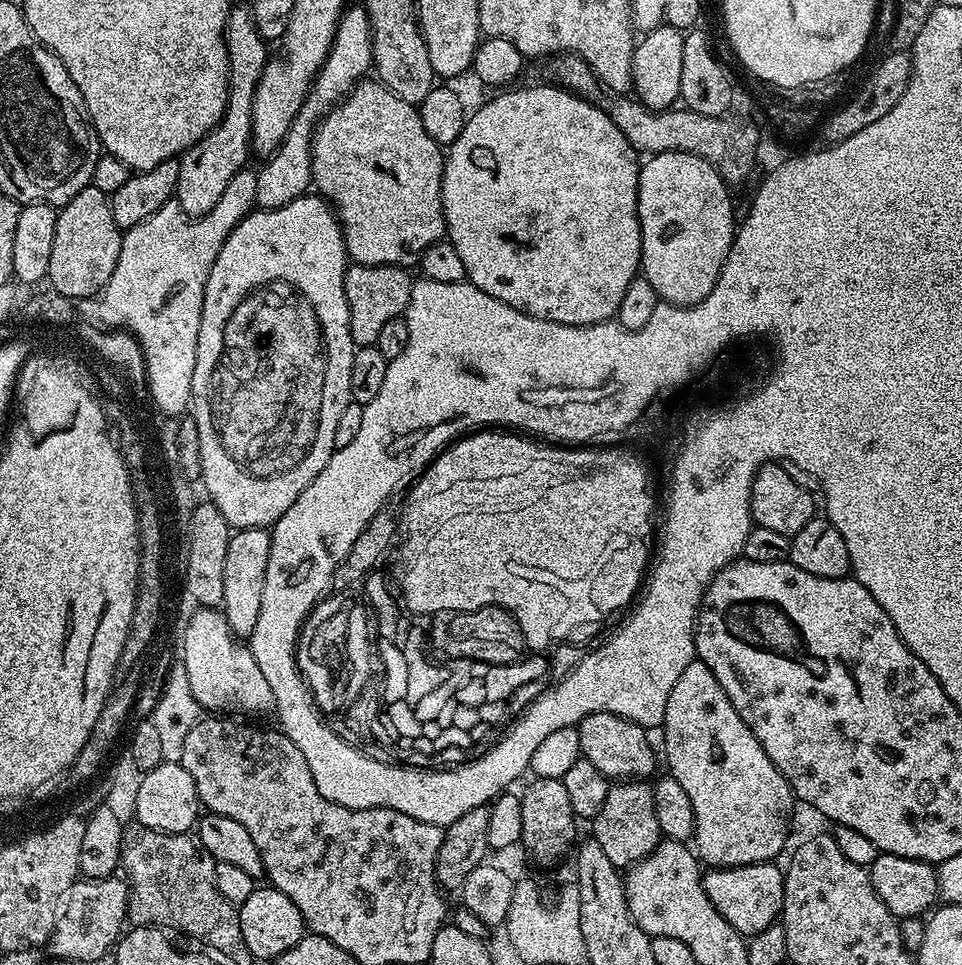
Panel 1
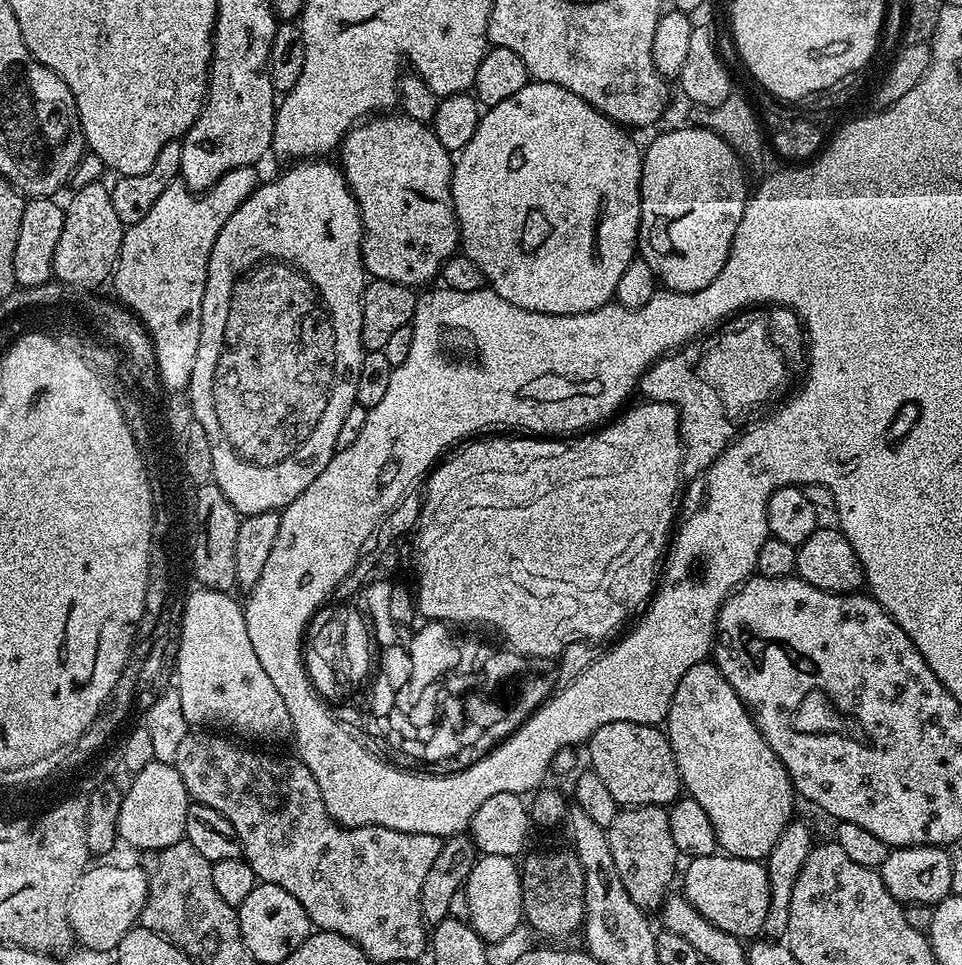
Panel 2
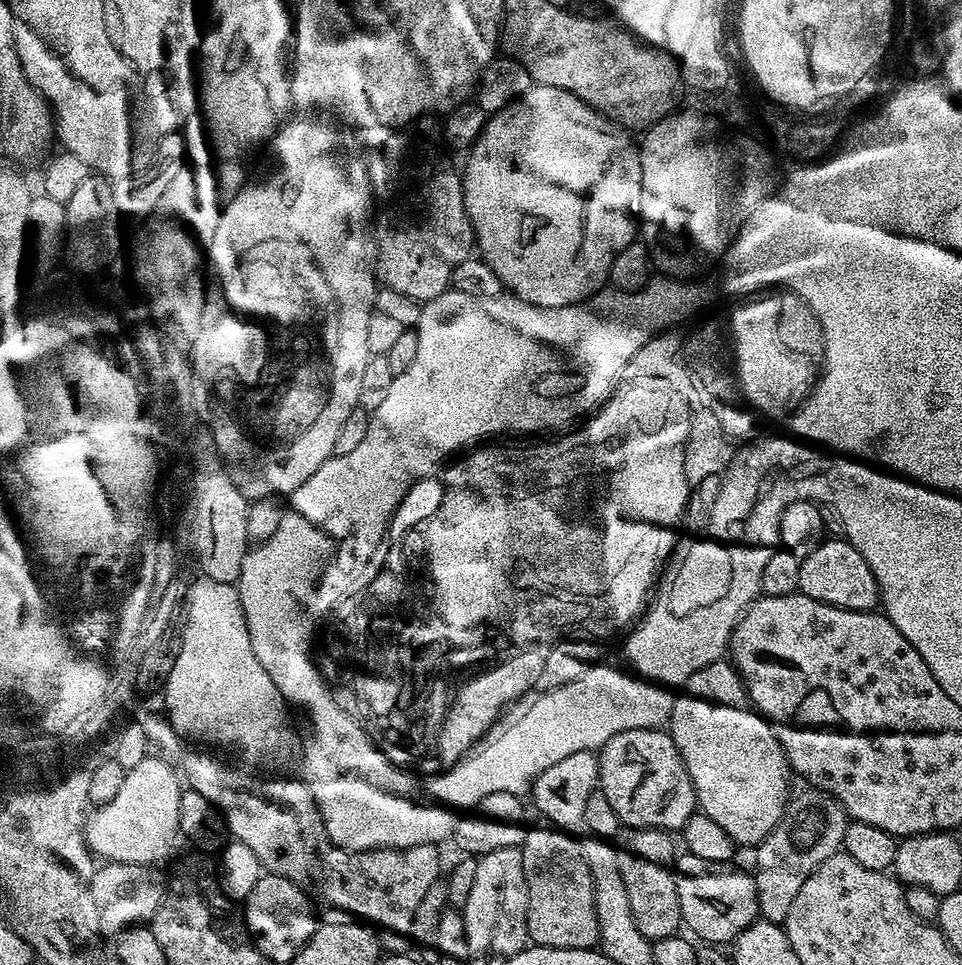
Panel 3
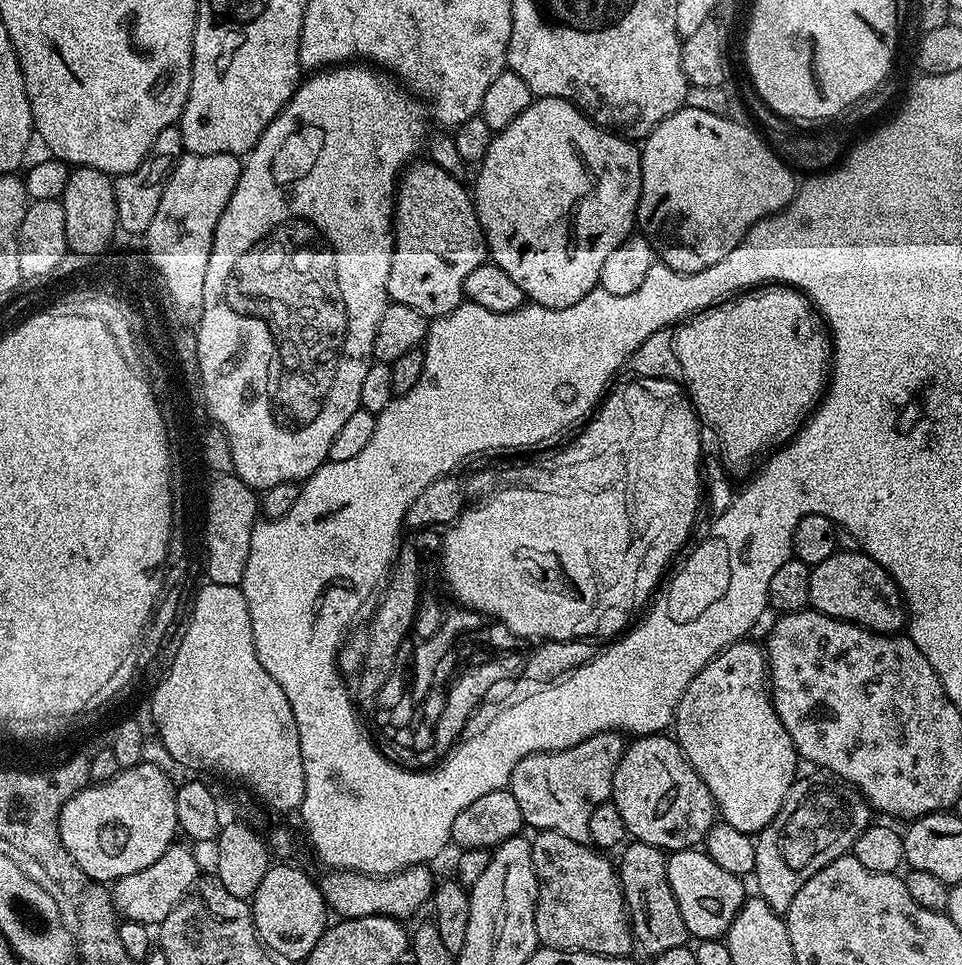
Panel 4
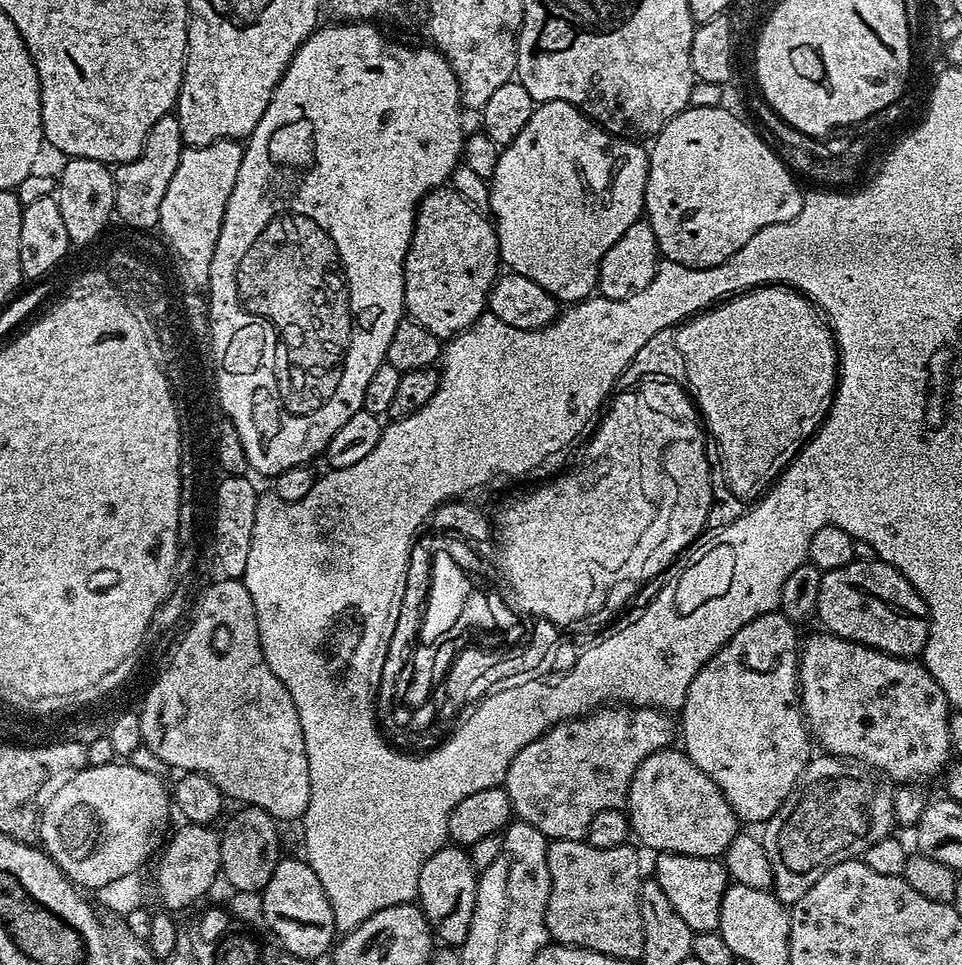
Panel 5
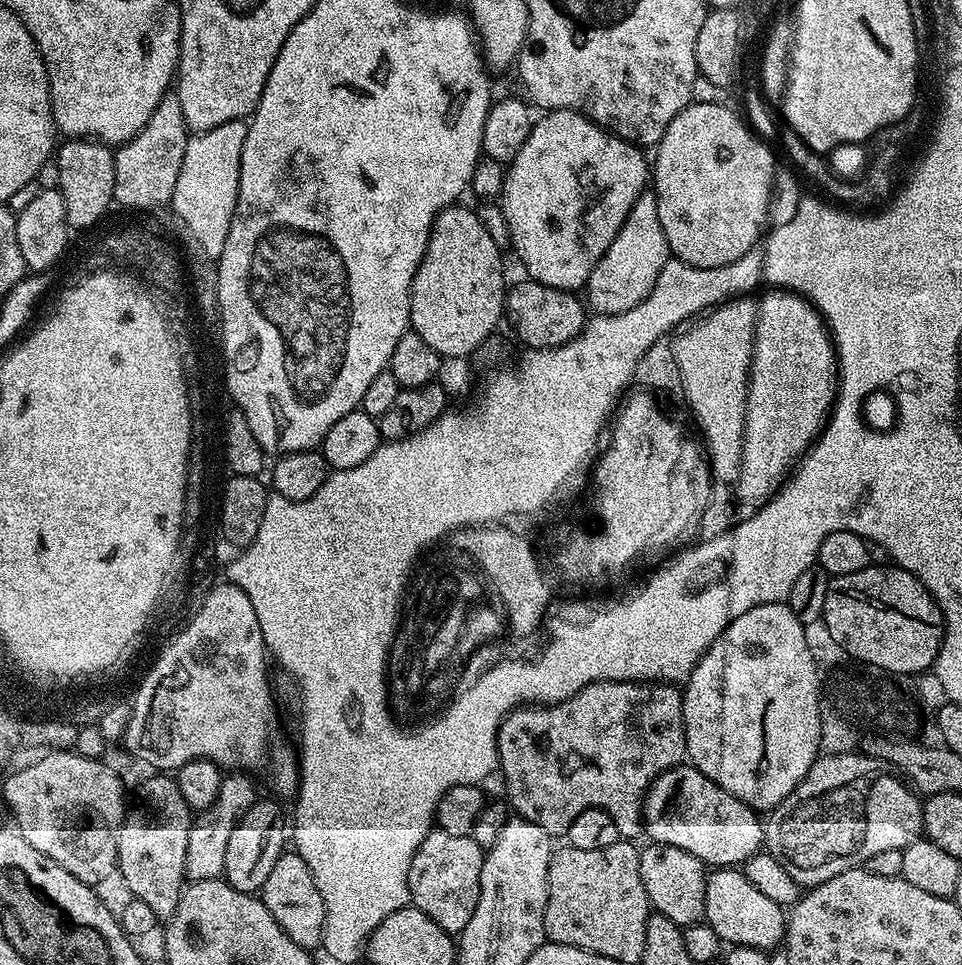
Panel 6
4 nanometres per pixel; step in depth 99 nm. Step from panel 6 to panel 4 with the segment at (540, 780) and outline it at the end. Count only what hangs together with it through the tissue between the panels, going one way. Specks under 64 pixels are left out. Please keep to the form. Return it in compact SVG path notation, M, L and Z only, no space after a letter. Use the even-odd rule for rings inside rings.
M599 732L576 746L557 752L535 752L514 766L510 791L522 809L525 825L542 832L566 834L574 842L591 845L590 814L612 798L614 770L622 758L626 740L618 732Z

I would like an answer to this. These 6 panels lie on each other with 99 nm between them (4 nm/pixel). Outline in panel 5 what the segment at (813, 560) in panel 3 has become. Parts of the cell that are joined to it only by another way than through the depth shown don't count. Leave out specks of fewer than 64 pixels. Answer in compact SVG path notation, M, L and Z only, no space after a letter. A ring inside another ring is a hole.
M855 559L846 566L838 566L838 570L823 573L822 586L818 586L816 620L824 623L821 625L835 636L877 648L879 652L885 652L891 656L909 658L919 657L923 653L932 625L928 618L928 607L918 594L918 590L914 590L914 586L906 582L902 573L884 560L864 562Z

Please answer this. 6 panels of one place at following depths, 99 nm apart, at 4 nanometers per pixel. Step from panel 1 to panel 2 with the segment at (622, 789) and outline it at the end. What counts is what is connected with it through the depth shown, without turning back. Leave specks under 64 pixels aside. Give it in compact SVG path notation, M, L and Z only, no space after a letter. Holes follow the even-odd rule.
M659 804L621 807L606 831L610 854L614 854L614 866L618 869L618 878L622 878L622 886L626 886L626 894L630 894L630 898L634 898L642 909L659 909L669 895L668 883L678 876L678 853L674 837L670 834L668 808Z

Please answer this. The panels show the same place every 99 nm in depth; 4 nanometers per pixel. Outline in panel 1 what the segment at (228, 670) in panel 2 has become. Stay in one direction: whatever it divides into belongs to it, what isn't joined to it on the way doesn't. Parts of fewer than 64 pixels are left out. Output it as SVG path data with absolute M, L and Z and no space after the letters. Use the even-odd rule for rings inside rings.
M200 608L189 618L188 629L184 632L182 665L201 709L215 710L220 714L273 711L274 694L270 694L270 686L262 670L258 670L258 662L254 662L252 649L232 635L223 611Z

